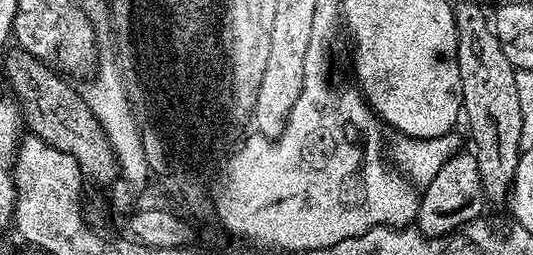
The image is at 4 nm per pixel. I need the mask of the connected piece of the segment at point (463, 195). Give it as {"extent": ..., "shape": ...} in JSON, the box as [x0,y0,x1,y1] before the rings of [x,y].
{"extent":[415,153,486,235],"shape":[[[457,153],[434,173],[434,181],[423,184],[420,208],[416,214],[415,226],[423,235],[449,235],[464,223],[473,223],[485,214],[486,198],[482,181],[479,179],[475,157],[472,153]]]}

